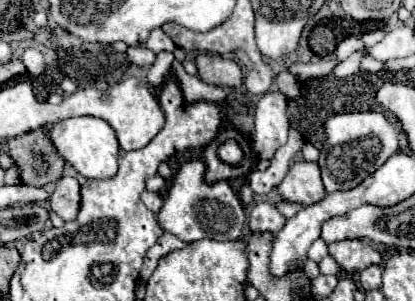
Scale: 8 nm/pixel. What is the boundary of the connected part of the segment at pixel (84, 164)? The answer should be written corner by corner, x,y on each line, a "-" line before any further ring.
69,117
65,121
53,123
51,141
57,153
85,179
109,179
117,173
117,157
119,157
119,143
111,125
97,117

